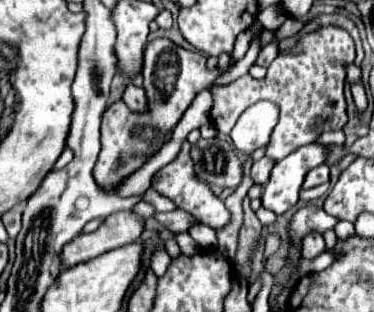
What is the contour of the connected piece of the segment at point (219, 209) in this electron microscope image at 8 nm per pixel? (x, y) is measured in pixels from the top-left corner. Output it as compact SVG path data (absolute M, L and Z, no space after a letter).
M185 142L183 148L181 148L181 152L179 152L179 156L177 156L177 160L173 160L173 162L167 164L167 166L163 166L163 168L155 174L155 178L153 178L153 188L155 188L159 194L163 194L163 196L167 196L169 200L173 200L177 208L193 214L199 222L203 222L203 224L207 224L207 226L211 226L211 228L215 228L215 230L221 230L223 226L227 226L227 224L231 222L231 212L229 212L229 210L225 208L225 204L211 192L209 184L205 184L205 182L201 182L201 180L195 178L193 160L191 160L191 156L189 156L189 148L191 148L191 144Z

